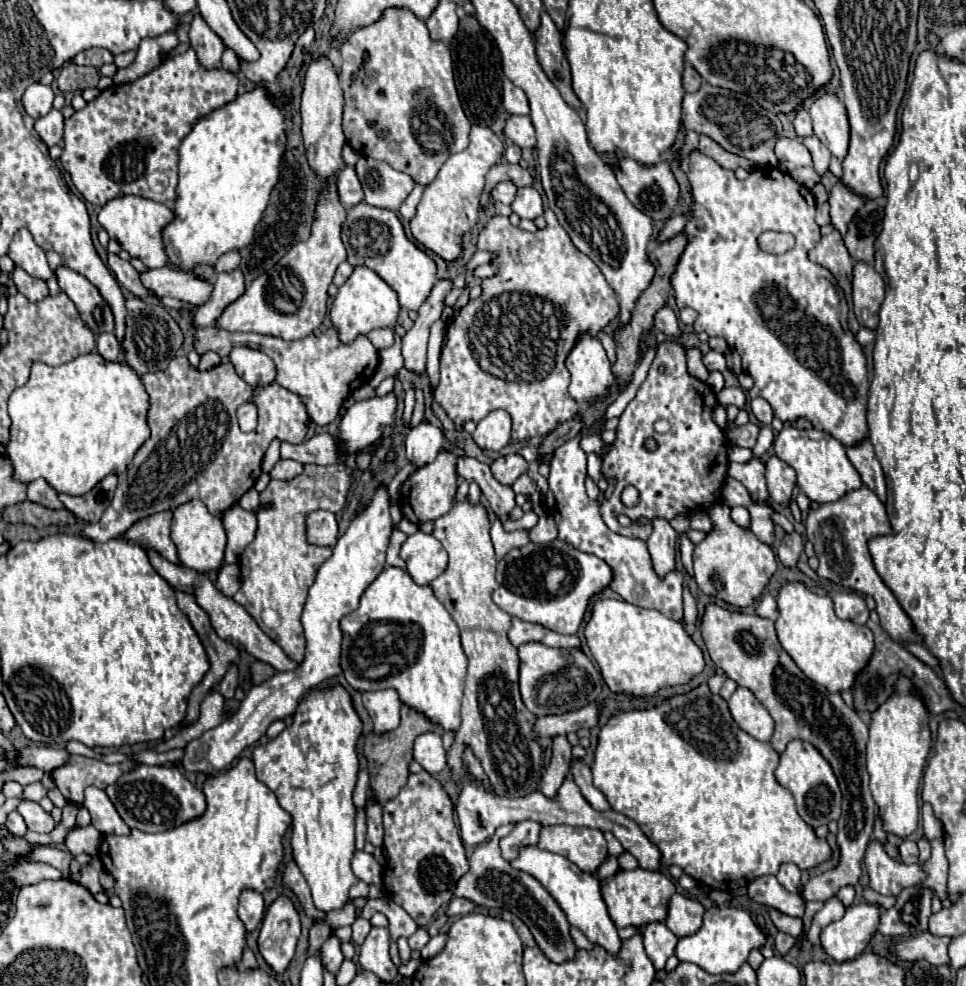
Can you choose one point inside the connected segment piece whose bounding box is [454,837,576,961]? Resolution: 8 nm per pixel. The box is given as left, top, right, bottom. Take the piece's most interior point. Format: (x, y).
(491, 882)

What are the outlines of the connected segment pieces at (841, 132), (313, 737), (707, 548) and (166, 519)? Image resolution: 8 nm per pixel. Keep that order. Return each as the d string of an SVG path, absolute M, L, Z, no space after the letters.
M820 91L810 105L810 115L814 123L814 135L836 155L840 161L848 153L850 125L842 99L834 91Z
M340 685L318 687L306 695L292 723L270 743L252 751L258 779L268 785L280 805L292 815L292 851L306 877L314 905L322 911L340 909L350 897L348 889L358 881L350 869L354 855L354 815L352 791L358 773L356 743L362 721L352 705L350 693Z
M712 505L708 509L712 529L704 541L694 547L694 579L706 595L722 599L734 607L748 607L760 597L768 579L776 571L776 555L768 543L762 543L750 529L740 527L730 517L728 505Z
M162 511L134 523L126 531L126 537L142 545L144 549L156 549L170 563L178 563L176 545L170 539L170 525L172 525L172 511Z

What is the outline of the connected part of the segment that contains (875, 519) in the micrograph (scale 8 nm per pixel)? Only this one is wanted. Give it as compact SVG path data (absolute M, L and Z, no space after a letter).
M862 485L860 489L846 493L838 501L822 503L818 509L808 511L806 533L808 533L808 541L814 543L816 555L820 559L820 567L816 571L820 577L830 579L832 583L838 583L846 589L874 597L882 627L888 631L888 635L894 641L906 641L906 639L920 641L920 637L912 629L910 619L898 605L894 593L884 585L884 581L876 573L876 569L872 565L872 557L868 553L868 541L872 537L892 533L884 503L878 499L878 495L872 489Z

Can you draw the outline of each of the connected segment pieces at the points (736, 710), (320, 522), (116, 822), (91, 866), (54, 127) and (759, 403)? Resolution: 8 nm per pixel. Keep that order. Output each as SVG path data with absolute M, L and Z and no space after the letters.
M738 687L728 699L728 707L742 731L746 731L758 741L770 741L774 733L774 721L750 689Z
M312 511L306 515L306 541L312 545L334 547L338 539L338 525L334 513L330 511Z
M88 787L84 807L88 807L92 815L92 825L102 835L130 835L130 827L122 821L116 807L112 805L112 801L102 789Z
M92 855L92 861L90 863L86 863L86 865L82 865L80 867L80 885L82 887L86 887L90 893L98 893L98 891L102 891L102 887L100 887L100 883L98 883L98 875L102 873L102 861L96 857L96 855Z
M52 109L48 115L36 119L36 131L40 135L40 139L52 147L58 145L62 141L62 133L64 133L64 117L58 109Z
M756 397L756 399L750 401L750 411L754 413L754 417L756 417L758 421L762 421L762 423L766 423L766 425L770 425L770 421L772 421L772 417L774 417L770 403L768 403L766 399L760 399L760 397Z

